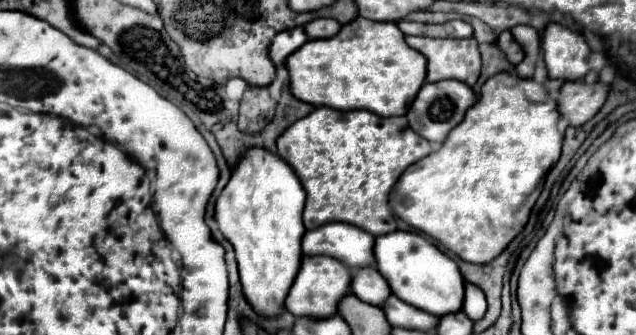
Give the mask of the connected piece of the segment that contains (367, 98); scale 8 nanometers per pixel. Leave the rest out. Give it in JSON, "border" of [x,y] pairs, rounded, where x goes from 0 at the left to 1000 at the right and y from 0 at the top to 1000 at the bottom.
{"border":[[[558,51],[552,69],[539,75],[536,93],[520,116],[483,122],[476,140],[458,158],[448,200],[458,230],[458,278],[467,296],[489,313],[527,319],[533,331],[577,325],[599,349],[637,343],[671,236],[671,170],[637,128],[637,104],[621,69],[590,69],[571,51]]]}

